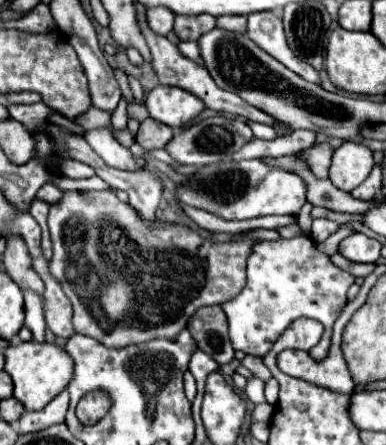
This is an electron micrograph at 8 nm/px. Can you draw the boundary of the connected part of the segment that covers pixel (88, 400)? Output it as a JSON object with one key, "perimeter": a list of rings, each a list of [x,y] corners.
{"perimeter":[[[88,393],[88,397],[80,399],[76,407],[76,415],[80,417],[80,421],[84,421],[84,425],[94,425],[96,421],[100,421],[100,417],[104,417],[106,411],[108,397],[104,397],[104,393]]]}

